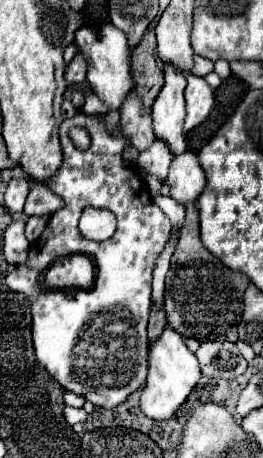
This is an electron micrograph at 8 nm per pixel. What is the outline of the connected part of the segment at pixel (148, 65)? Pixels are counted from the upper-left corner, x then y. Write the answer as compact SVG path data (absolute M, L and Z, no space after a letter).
M146 30L142 42L130 54L130 70L136 86L136 94L140 96L146 108L152 106L160 86L164 84L162 60L156 54L156 36L154 30Z

